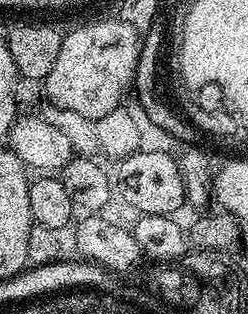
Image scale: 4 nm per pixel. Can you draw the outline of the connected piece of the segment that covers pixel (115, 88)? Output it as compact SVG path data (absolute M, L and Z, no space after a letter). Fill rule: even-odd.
M115 23L114 26L107 28L105 35L101 32L93 32L90 41L98 45L102 38L106 38L111 47L84 47L86 37L79 32L73 34L67 30L62 36L60 53L56 56L56 66L52 68L52 73L44 80L46 95L50 98L48 101L50 107L59 107L60 109L72 109L72 113L80 113L80 117L88 117L91 121L98 120L116 109L123 102L122 94L131 90L131 85L127 82L130 73L136 73L134 66L134 32L130 27L125 27L122 23Z

